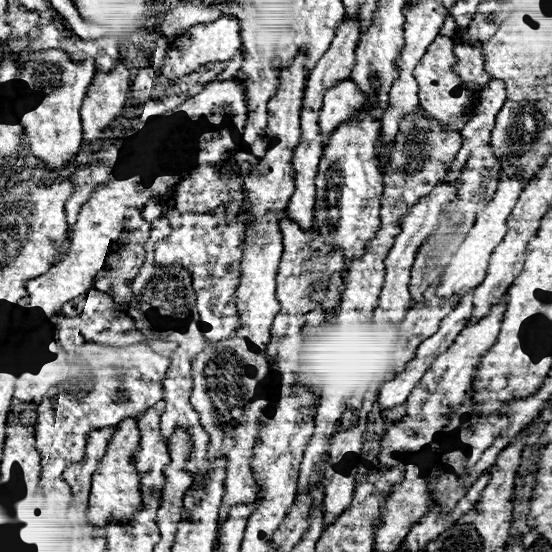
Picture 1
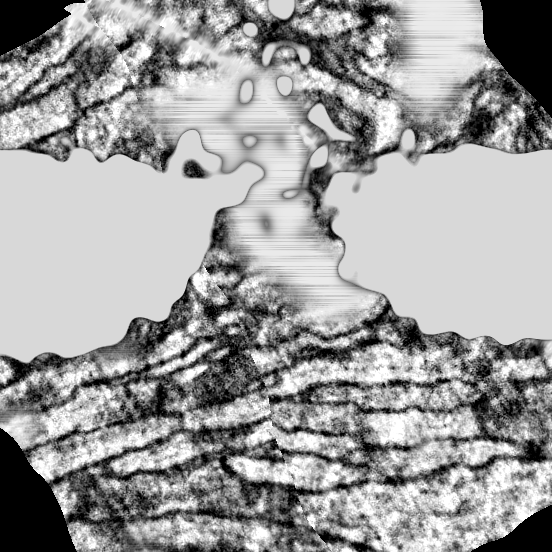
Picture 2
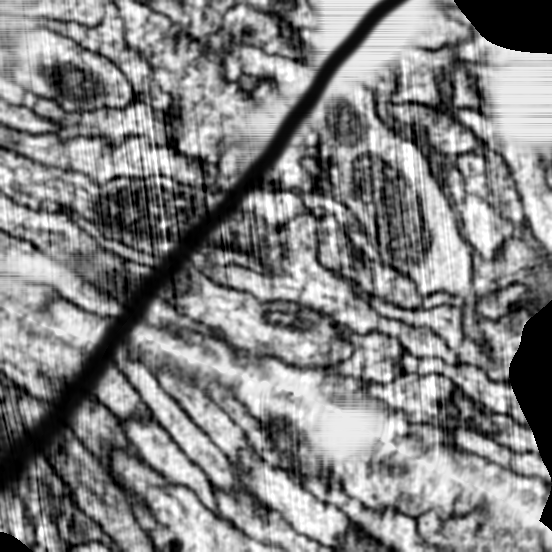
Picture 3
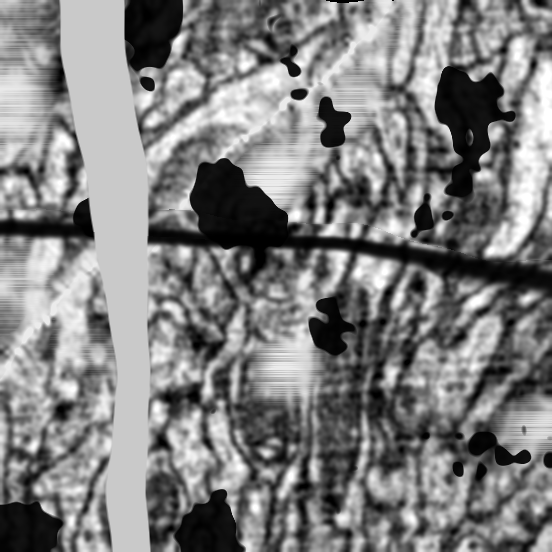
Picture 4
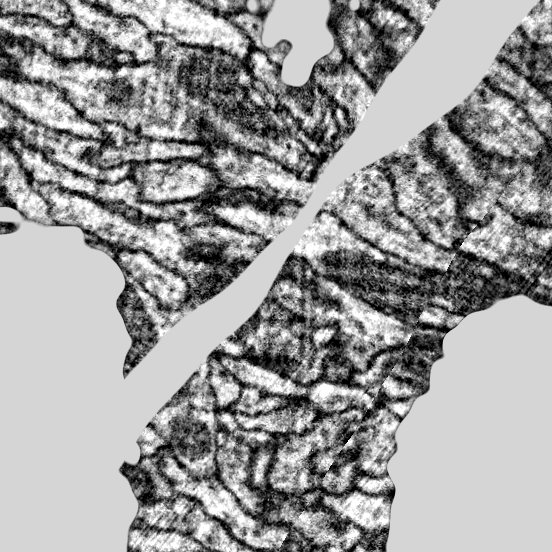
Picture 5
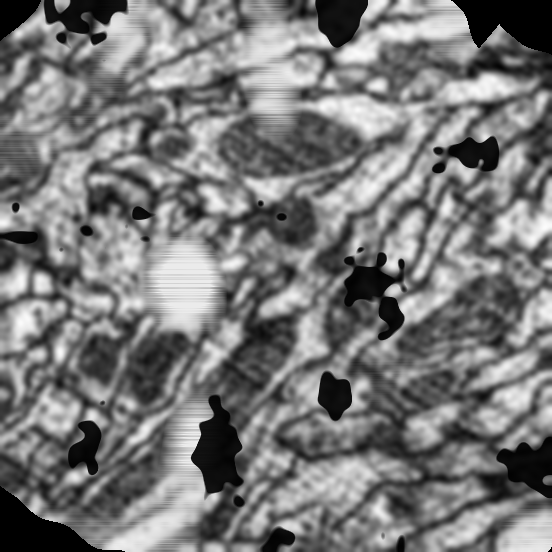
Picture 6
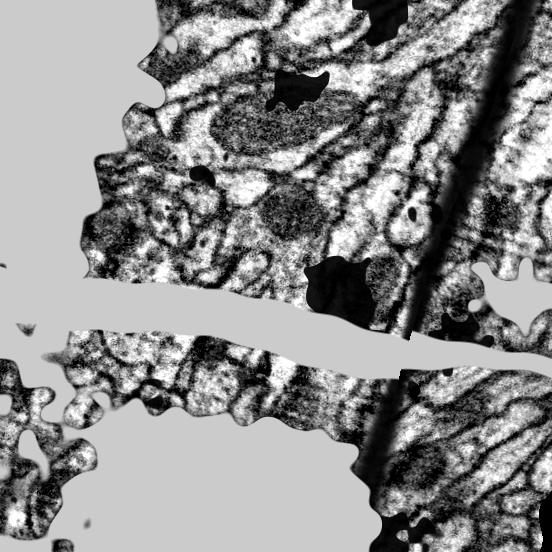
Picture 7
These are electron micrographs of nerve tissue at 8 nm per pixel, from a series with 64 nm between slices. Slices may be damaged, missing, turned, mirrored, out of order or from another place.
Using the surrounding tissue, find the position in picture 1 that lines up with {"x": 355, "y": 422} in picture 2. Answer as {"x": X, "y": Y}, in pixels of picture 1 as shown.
{"x": 458, "y": 271}

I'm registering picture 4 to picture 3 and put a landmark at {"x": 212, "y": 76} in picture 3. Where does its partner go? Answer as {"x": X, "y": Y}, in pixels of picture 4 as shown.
{"x": 98, "y": 367}

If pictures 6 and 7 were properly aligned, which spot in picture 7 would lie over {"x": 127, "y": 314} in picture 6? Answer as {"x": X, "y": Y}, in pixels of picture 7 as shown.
{"x": 170, "y": 370}

